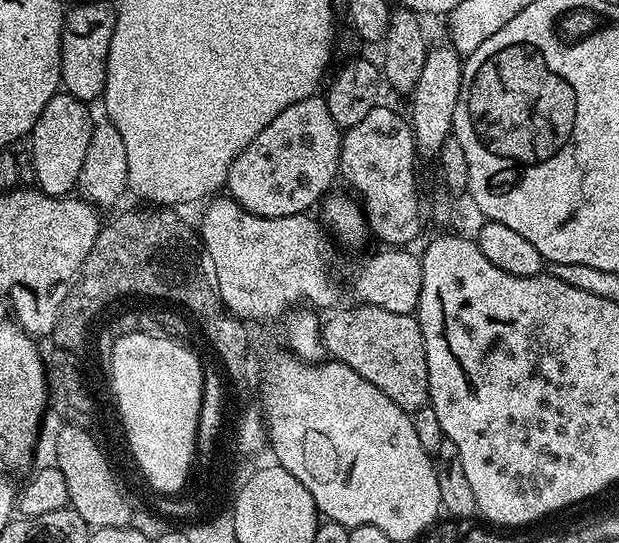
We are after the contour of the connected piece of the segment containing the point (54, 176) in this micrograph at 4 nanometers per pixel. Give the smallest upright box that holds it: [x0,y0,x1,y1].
[30,91,94,197]

